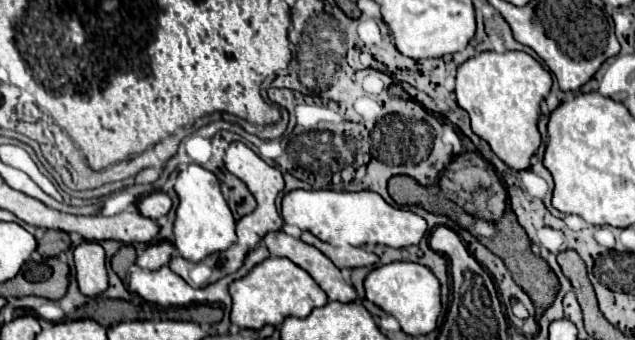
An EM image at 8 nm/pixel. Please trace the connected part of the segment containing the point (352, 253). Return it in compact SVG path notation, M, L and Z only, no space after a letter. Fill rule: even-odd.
M302 232L302 242L318 248L324 256L328 256L338 268L360 268L360 266L372 266L378 264L378 256L372 252L366 252L362 248L334 248L330 244L324 244L310 232Z

